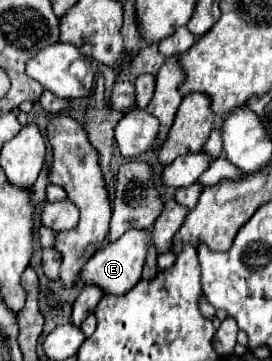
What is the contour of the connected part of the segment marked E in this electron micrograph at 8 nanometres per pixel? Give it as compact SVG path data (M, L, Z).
M126 231L118 241L108 243L104 249L98 249L94 257L90 257L86 267L82 267L80 271L80 281L88 287L90 285L100 287L104 293L110 295L126 295L142 275L142 265L150 239L152 239L150 231Z

